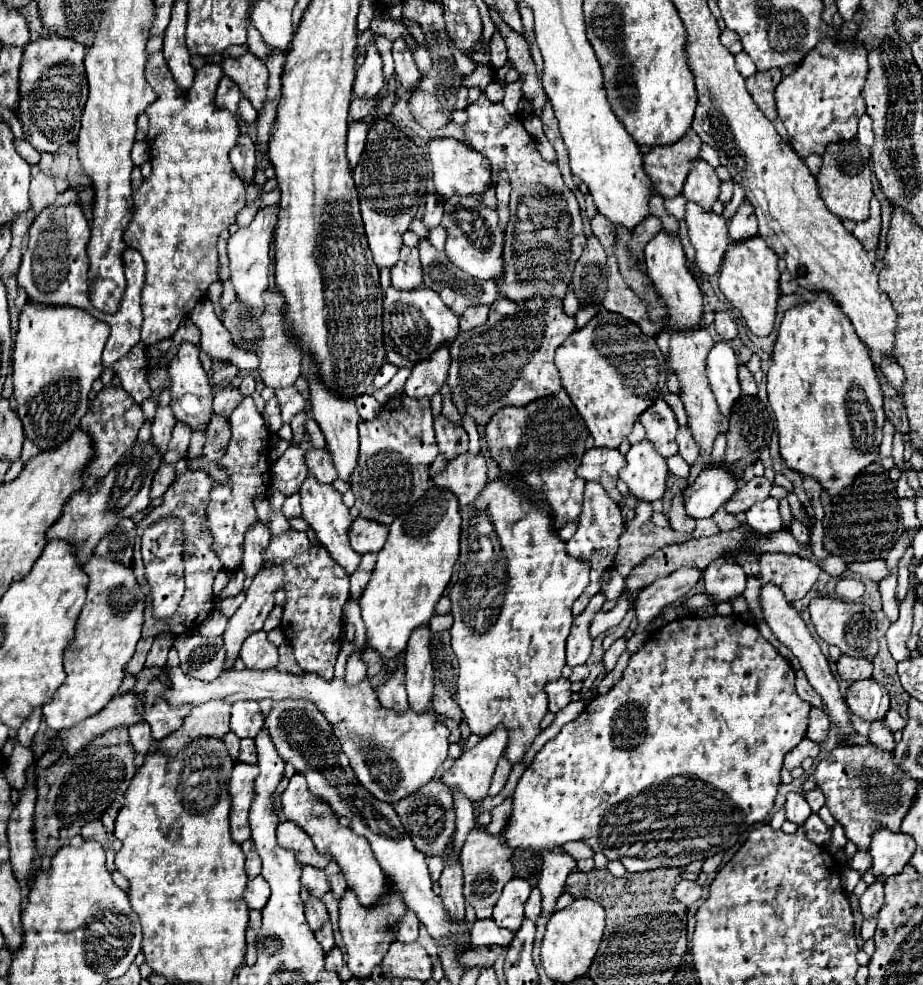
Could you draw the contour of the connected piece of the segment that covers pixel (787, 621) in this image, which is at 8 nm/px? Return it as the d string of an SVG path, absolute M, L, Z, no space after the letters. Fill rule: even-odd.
M763 584L763 588L761 588L761 606L763 606L765 622L769 624L769 628L771 628L773 634L777 636L777 640L779 640L781 644L785 644L785 646L793 652L795 658L799 658L801 668L803 668L803 672L805 672L807 678L809 678L809 684L815 688L817 694L821 694L821 698L823 698L823 702L825 702L825 706L827 706L829 716L833 718L833 722L835 722L837 728L839 728L839 738L851 734L855 728L853 728L853 724L849 722L847 704L845 704L845 700L843 700L843 696L841 696L841 692L839 692L837 680L835 680L835 676L831 674L827 658L823 656L819 644L813 640L813 636L811 636L811 632L807 630L807 626L805 626L803 618L799 616L799 612L785 600L783 592L781 592L777 586L773 586L773 584Z

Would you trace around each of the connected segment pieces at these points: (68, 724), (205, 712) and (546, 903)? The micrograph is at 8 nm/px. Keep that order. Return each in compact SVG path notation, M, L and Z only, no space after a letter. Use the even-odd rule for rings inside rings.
M93 554L85 564L85 572L89 576L87 602L77 620L75 640L65 652L67 678L57 688L51 702L43 706L43 718L55 732L73 728L87 716L97 714L113 696L117 696L123 680L123 668L135 654L143 628L145 594L137 586L133 568L113 558Z
M211 700L205 704L193 706L193 710L185 716L183 726L171 732L165 740L157 742L155 750L167 756L175 756L181 748L185 748L187 742L195 738L201 738L201 736L223 738L231 730L229 716L231 716L231 704L223 700Z
M551 848L551 850L539 850L539 856L543 860L543 870L541 870L541 880L539 880L539 890L543 896L543 912L541 918L549 918L553 914L555 902L561 896L561 888L565 886L565 880L569 872L573 872L575 860L563 850L563 848Z

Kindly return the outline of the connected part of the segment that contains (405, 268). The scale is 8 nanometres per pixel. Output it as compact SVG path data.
M401 248L401 258L399 262L391 268L391 284L395 288L415 288L421 286L423 282L423 272L421 272L421 264L419 264L419 252L417 248Z

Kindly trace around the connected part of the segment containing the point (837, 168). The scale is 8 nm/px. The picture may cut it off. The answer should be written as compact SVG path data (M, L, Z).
M857 140L829 144L823 154L823 166L817 174L819 196L825 206L837 214L839 218L847 218L853 222L863 222L869 218L869 200L873 196L871 186L871 150Z

